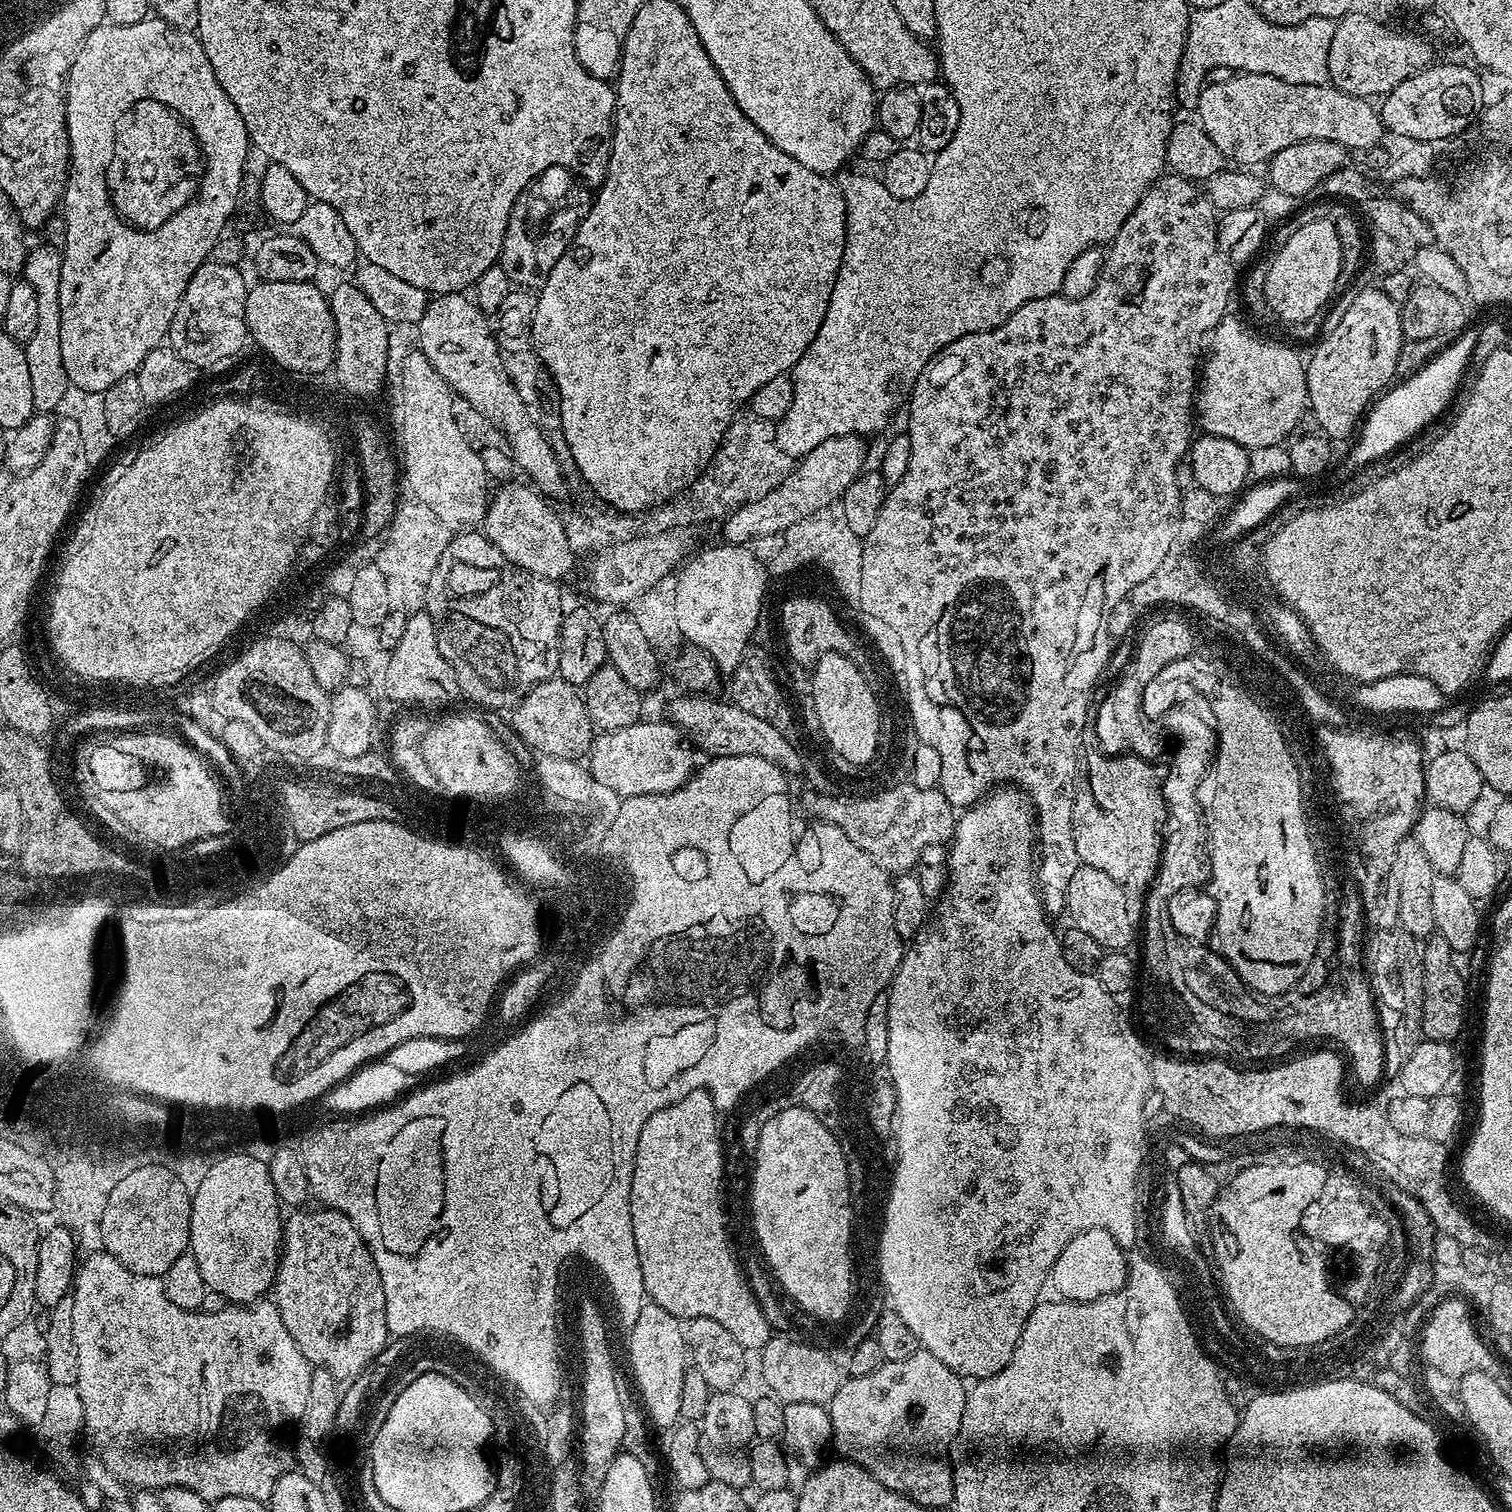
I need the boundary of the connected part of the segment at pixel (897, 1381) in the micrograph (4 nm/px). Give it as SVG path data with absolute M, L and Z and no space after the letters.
M916 1351L902 1361L885 1362L874 1374L853 1376L846 1379L826 1407L832 1419L834 1448L846 1460L853 1460L871 1476L878 1478L882 1486L934 1510L947 1509L954 1494L952 1461L954 1445L963 1429L962 1410L966 1410L969 1389L965 1381L946 1362L934 1358L934 1354Z

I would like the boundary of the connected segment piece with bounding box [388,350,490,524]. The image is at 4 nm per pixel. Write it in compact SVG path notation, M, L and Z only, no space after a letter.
M412 350L404 356L400 364L400 381L396 384L396 392L392 405L388 408L388 420L392 423L390 436L394 441L395 451L398 453L402 474L412 476L412 488L444 516L444 520L474 520L477 524L485 519L490 499L488 490L488 468L484 460L472 449L470 441L464 437L460 424L456 421L456 412L452 409L454 393L449 384L430 366L430 358L419 350Z

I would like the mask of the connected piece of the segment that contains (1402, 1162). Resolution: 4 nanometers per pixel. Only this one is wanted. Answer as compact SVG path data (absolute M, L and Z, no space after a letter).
M1312 1052L1289 1064L1264 1068L1261 1072L1243 1072L1232 1064L1223 1064L1225 1061L1220 1058L1165 1055L1153 1055L1150 1067L1155 1091L1164 1097L1166 1108L1196 1121L1208 1132L1232 1132L1241 1138L1246 1137L1247 1130L1251 1128L1263 1128L1281 1121L1324 1128L1324 1131L1341 1136L1348 1143L1364 1149L1380 1164L1381 1169L1396 1180L1396 1186L1406 1190L1406 1194L1414 1194L1414 1198L1422 1202L1426 1214L1430 1214L1441 1237L1454 1238L1462 1248L1485 1247L1483 1230L1452 1201L1452 1192L1448 1189L1450 1160L1441 1152L1441 1145L1433 1144L1428 1135L1415 1136L1394 1130L1383 1107L1375 1108L1364 1102L1358 1102L1353 1107L1340 1104L1340 1093L1346 1088L1346 1064L1339 1055Z

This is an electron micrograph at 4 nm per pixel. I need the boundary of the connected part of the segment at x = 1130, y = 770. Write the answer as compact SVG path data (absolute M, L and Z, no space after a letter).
M1127 754L1120 755L1120 762L1104 764L1104 772L1106 772L1104 774L1104 782L1086 782L1086 787L1076 797L1076 805L1072 815L1074 846L1078 846L1081 864L1089 864L1094 866L1094 870L1102 870L1104 874L1110 874L1110 878L1114 878L1114 882L1118 882L1124 888L1127 888L1129 893L1136 894L1136 892L1140 891L1140 893L1143 893L1160 870L1160 850L1164 846L1164 825L1168 819L1168 807L1164 804L1164 778L1166 772L1163 767L1159 768L1156 762L1153 762L1151 759L1142 756L1129 756Z

